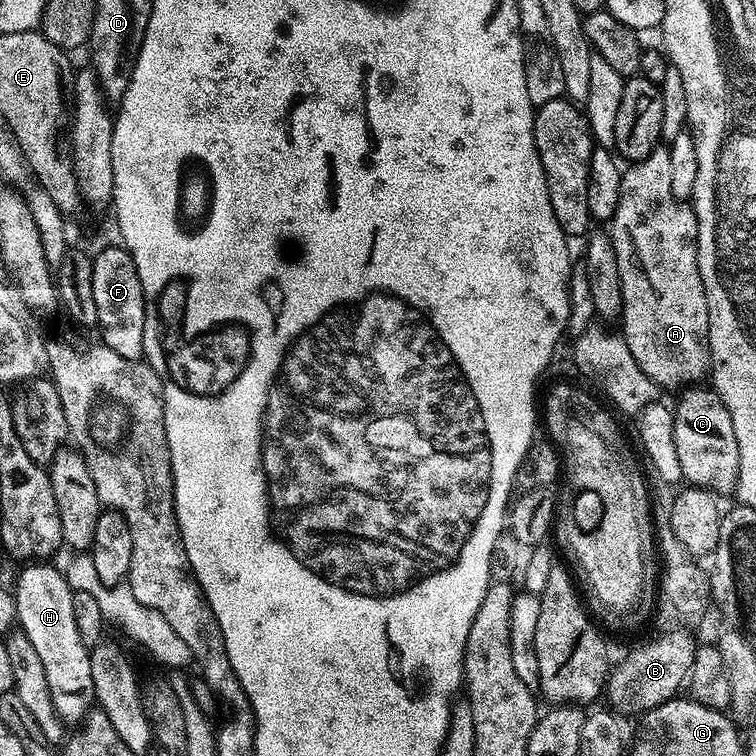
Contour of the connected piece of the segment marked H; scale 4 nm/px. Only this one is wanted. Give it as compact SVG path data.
M32 562L29 568L21 567L17 578L16 618L18 626L30 638L34 650L42 657L46 670L46 682L50 682L50 698L54 698L54 710L64 722L83 721L93 707L94 677L90 674L89 648L78 638L78 626L74 623L73 590L65 573L51 568L48 562Z

